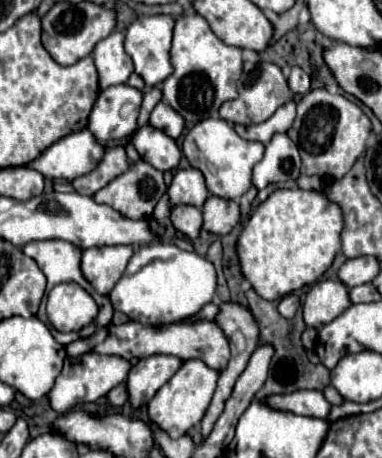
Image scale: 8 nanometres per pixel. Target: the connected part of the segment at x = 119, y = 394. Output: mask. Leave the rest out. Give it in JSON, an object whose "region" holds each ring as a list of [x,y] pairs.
{"region":[[[121,383],[121,385],[117,385],[115,389],[111,389],[109,395],[107,395],[107,399],[109,399],[109,403],[111,403],[113,407],[123,407],[123,405],[127,403],[127,399],[129,399],[127,383]]]}

